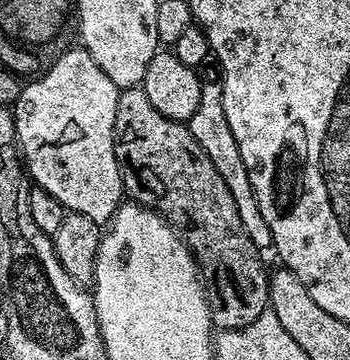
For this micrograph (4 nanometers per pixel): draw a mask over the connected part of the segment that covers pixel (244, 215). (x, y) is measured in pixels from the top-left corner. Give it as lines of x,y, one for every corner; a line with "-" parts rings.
219,82
201,83
198,110
194,110
194,114
186,123
190,134
194,134
194,142
198,142
202,150
206,150
206,158
214,162
214,170
218,170
222,182
226,182
226,187
230,189
234,206
238,206
238,218
242,218
242,230
246,230
246,238
250,238
256,248
271,249
270,225
266,223
266,218
262,218
262,210
258,210
258,198
254,198
254,186
250,186
250,177
246,174
246,165
242,162
238,142
230,131
230,122
226,122
226,109
222,107
222,86

